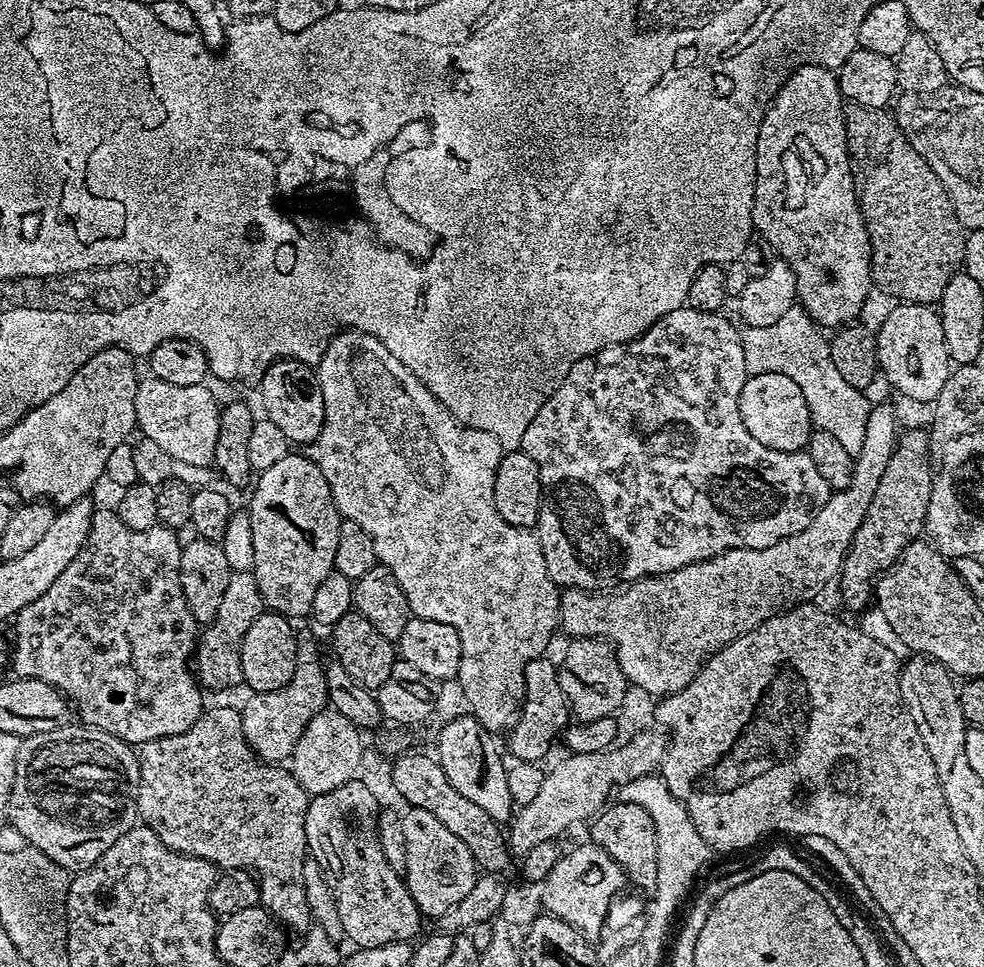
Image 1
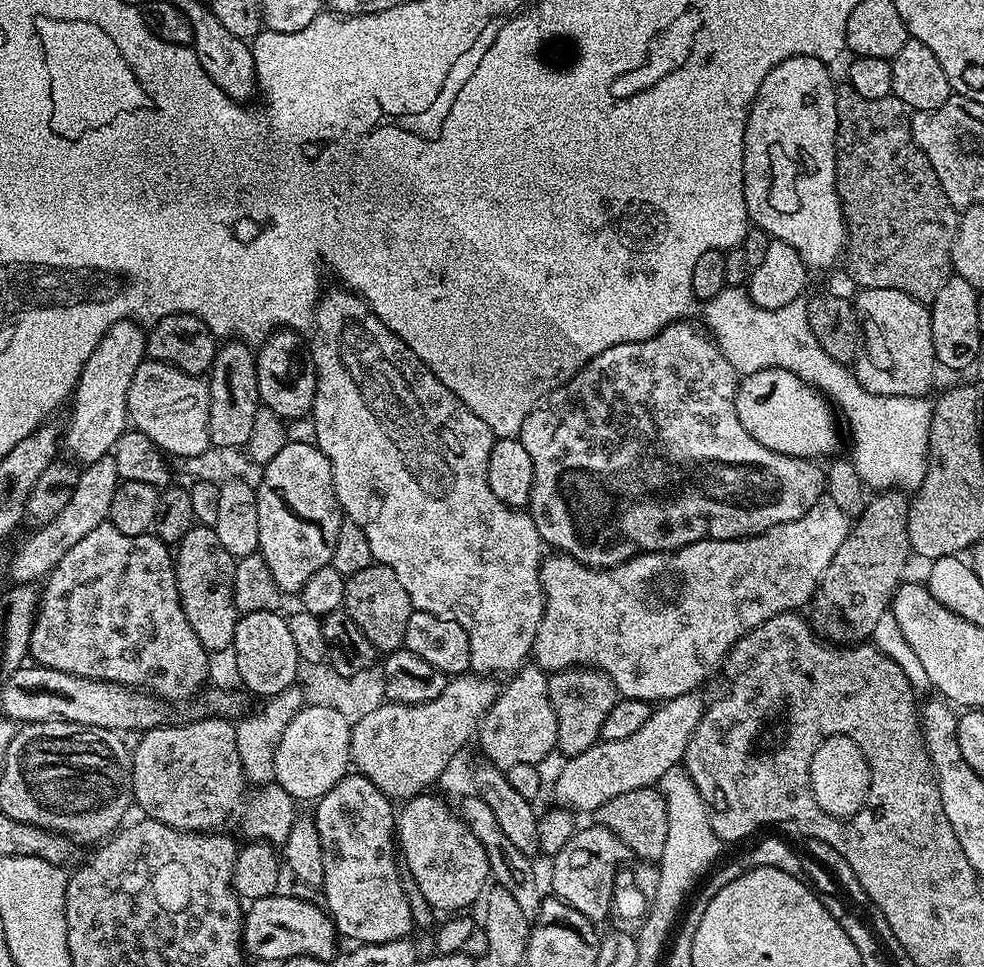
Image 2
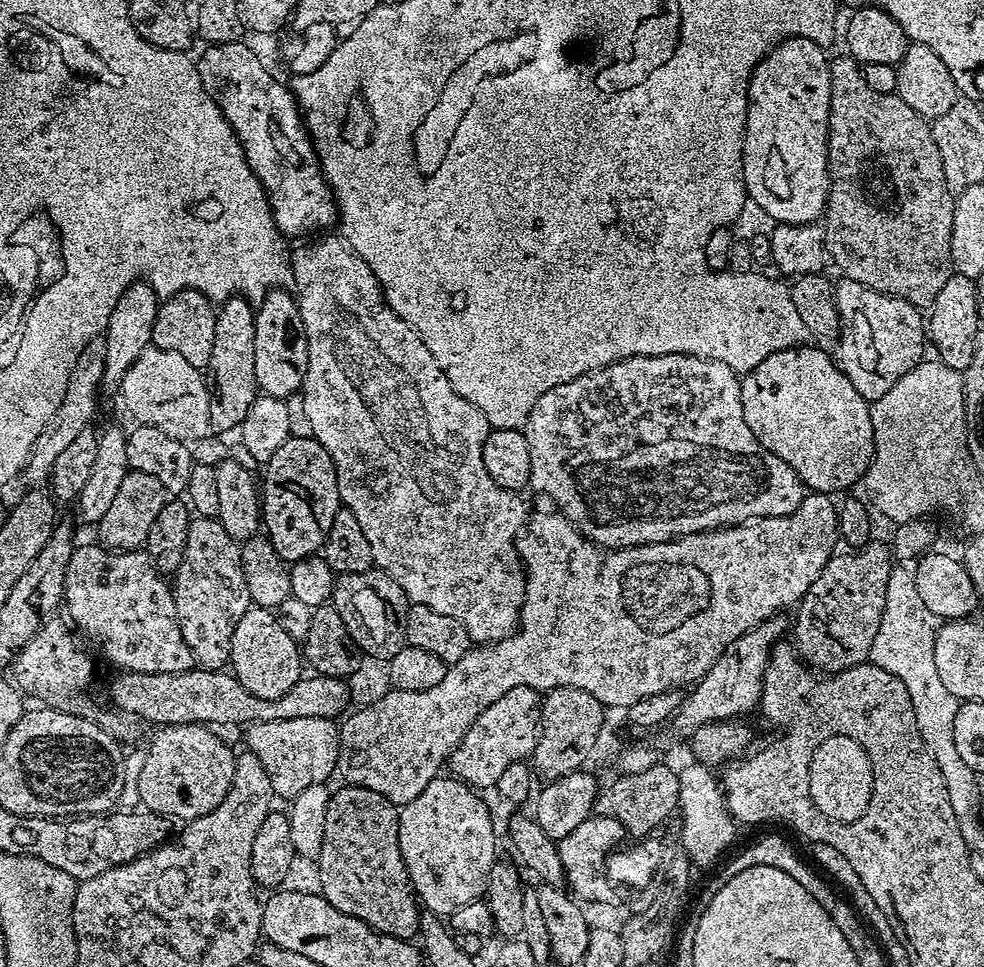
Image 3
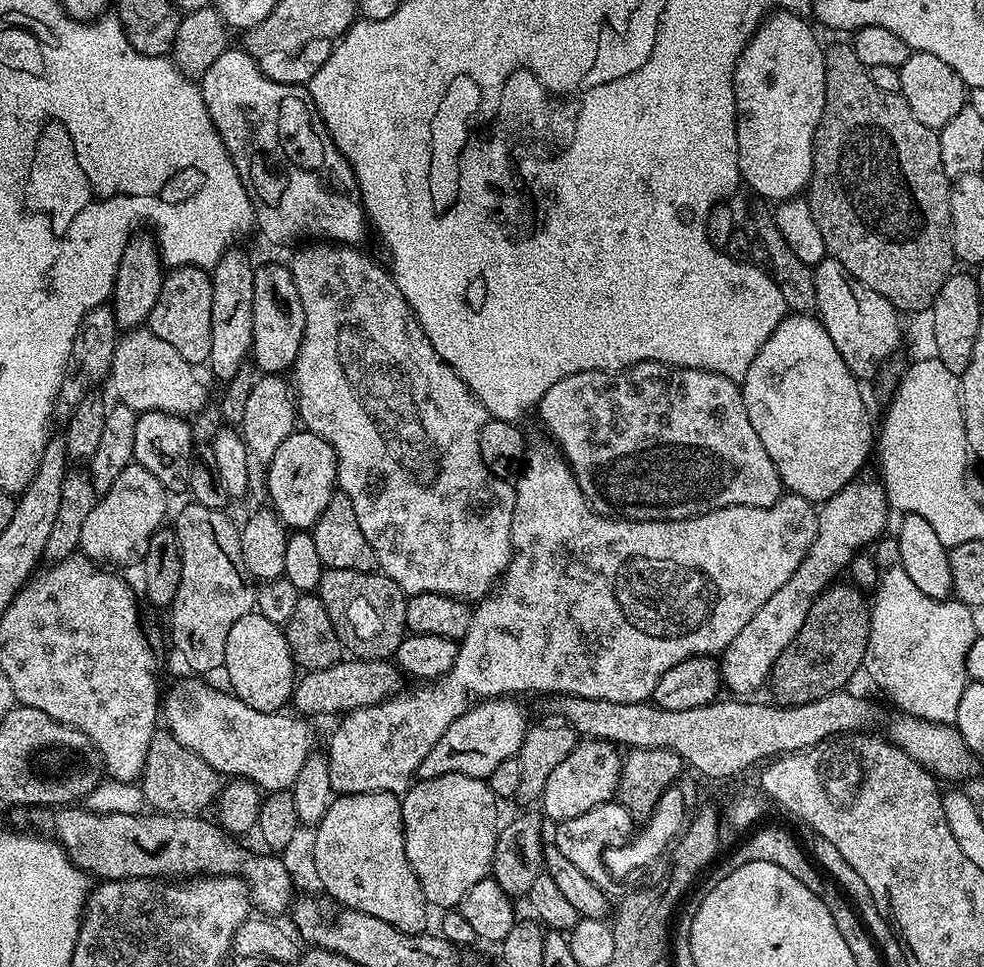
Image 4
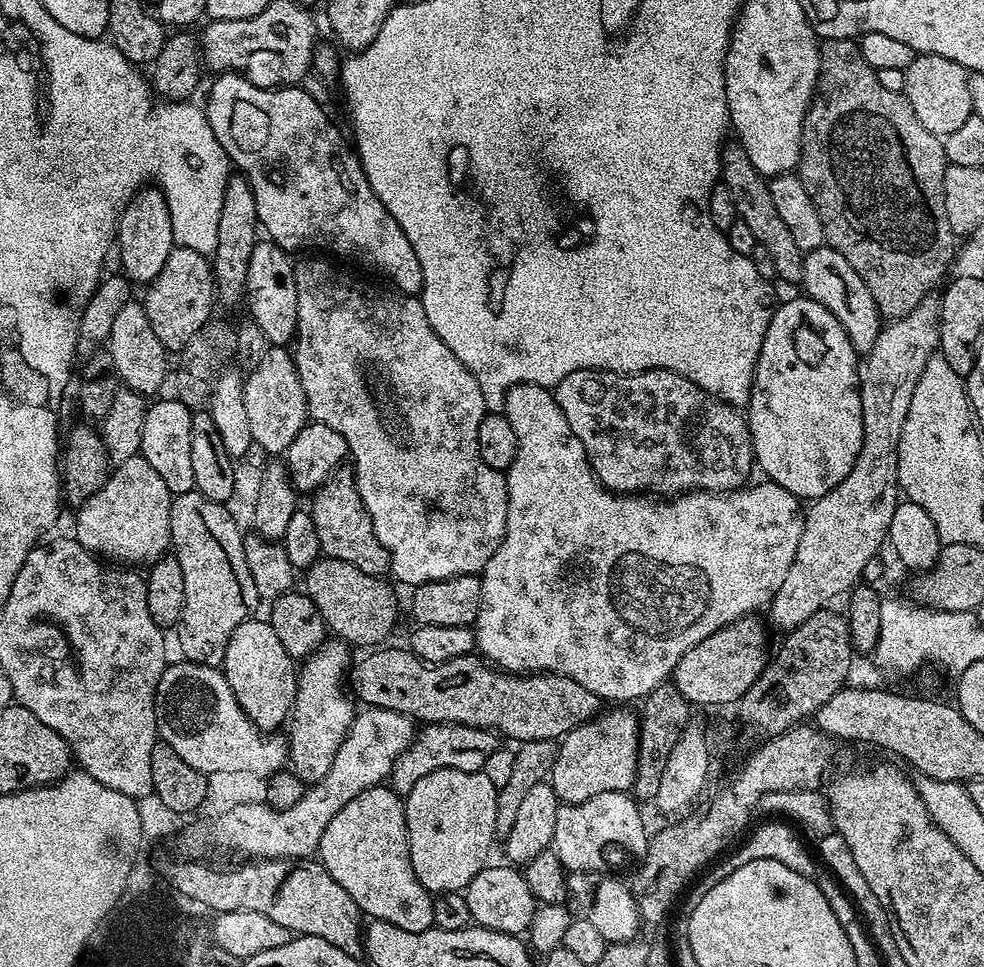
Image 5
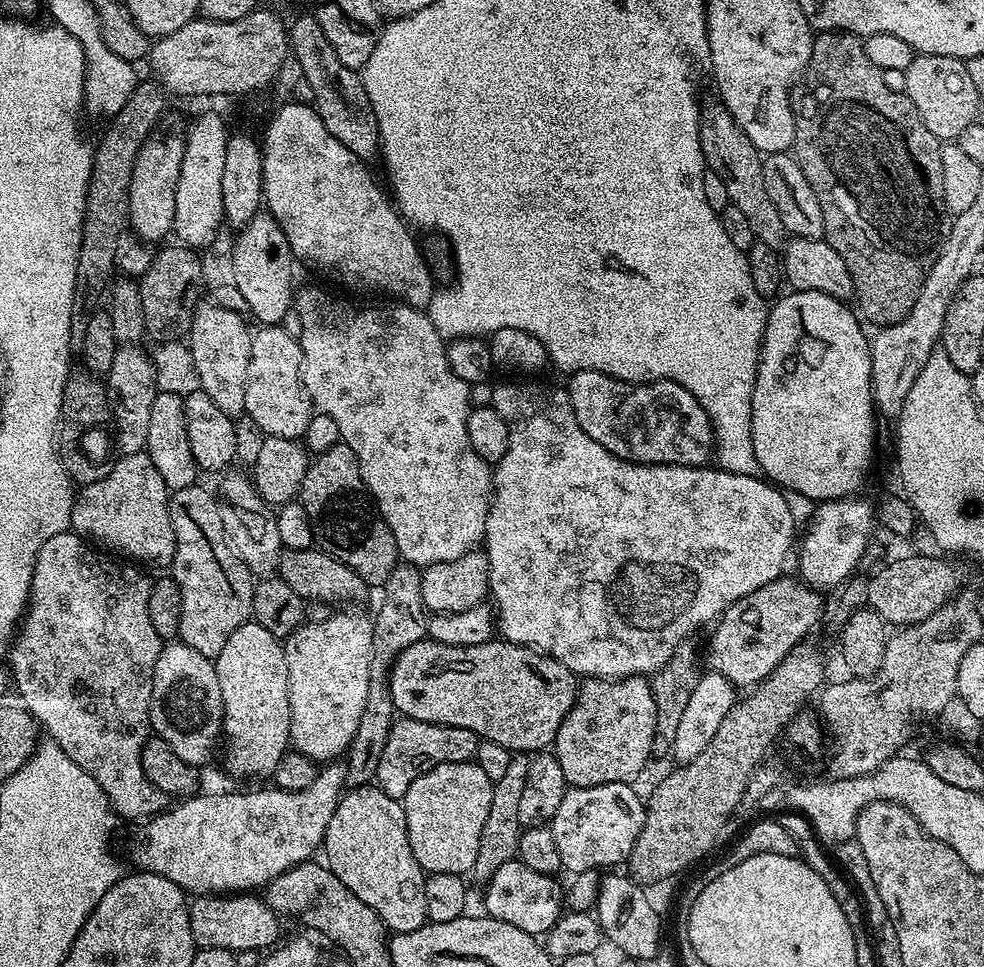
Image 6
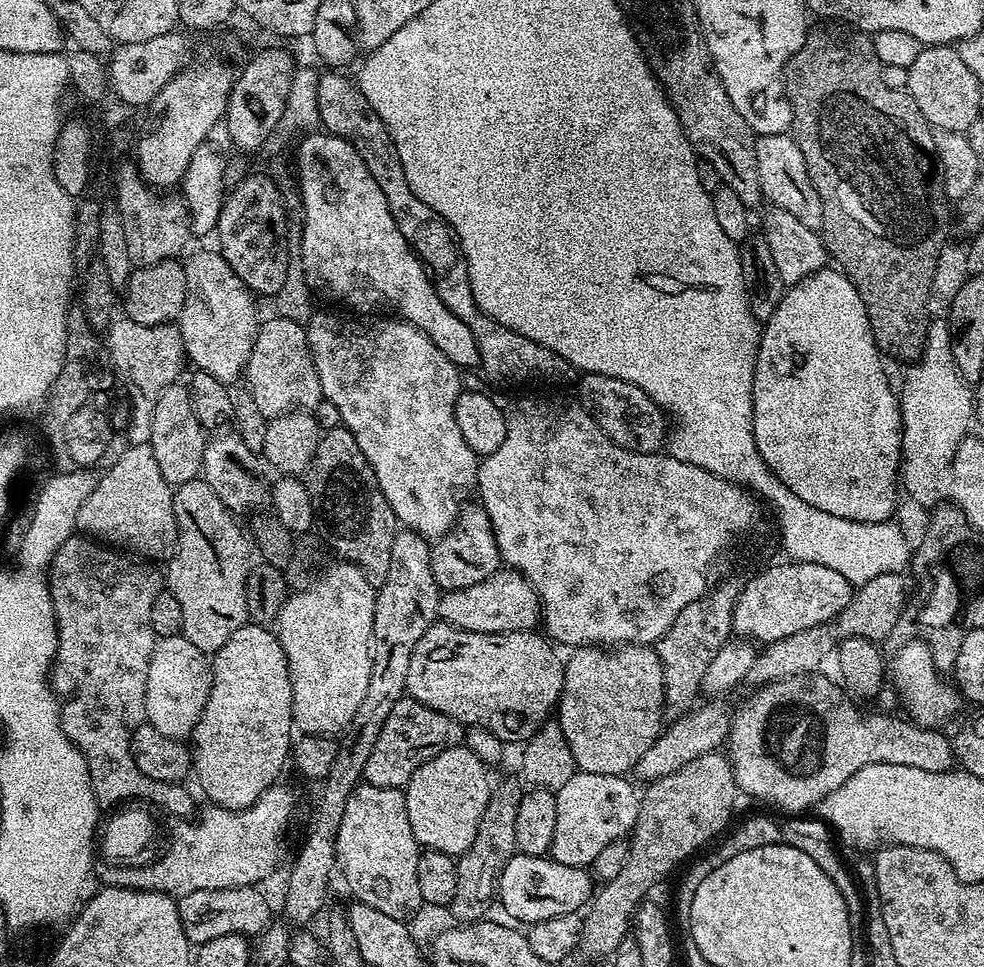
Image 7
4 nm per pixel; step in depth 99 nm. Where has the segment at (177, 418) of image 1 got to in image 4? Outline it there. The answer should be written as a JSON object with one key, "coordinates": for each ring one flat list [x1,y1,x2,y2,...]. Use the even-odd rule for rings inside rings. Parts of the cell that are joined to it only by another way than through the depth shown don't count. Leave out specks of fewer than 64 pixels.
{"coordinates":[[141,326,128,331,116,341,110,385,116,391,115,399,137,414,142,412,165,412,175,416,192,418,197,412,203,410,209,399,208,392,200,385,196,377,197,369,187,364,174,350,158,338,158,334,151,332,147,326]]}

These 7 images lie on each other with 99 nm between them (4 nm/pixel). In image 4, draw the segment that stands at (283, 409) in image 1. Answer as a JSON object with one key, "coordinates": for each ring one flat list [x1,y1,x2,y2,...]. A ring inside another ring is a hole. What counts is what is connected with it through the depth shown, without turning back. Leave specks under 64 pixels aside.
{"coordinates":[[287,263,264,264,254,274,254,338,251,355,264,374,284,374,300,357,302,334,306,330,306,314,302,314,302,298,294,286,292,269]]}

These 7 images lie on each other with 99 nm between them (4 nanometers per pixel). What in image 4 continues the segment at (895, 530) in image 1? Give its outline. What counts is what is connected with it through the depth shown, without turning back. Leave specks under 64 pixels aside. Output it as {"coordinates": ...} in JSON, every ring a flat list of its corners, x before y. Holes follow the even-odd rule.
{"coordinates":[[837,582,832,587,825,590,822,595,810,606,806,614,806,622,802,622,802,630,782,650,782,654,776,659,776,665,772,667,770,677,770,689,774,695,775,703,781,706,791,706,793,704,809,704,818,698,826,698,826,694,847,689,852,680,852,675,861,671,864,655,866,654,867,636,871,628,869,620,870,604,865,593,860,591,851,583]]}

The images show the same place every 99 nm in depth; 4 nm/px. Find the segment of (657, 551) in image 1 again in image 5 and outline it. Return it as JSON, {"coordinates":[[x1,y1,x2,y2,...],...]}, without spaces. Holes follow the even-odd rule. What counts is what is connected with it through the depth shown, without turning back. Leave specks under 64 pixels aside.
{"coordinates":[[593,368,590,370,574,370,574,374,566,374,566,378,562,378,562,382,556,385,554,395,558,406,562,406,562,414,566,414,566,422,570,422,570,430,574,430,574,434,578,434,578,442,582,442,582,446,592,462,592,469,601,481,613,490,619,490,624,494,636,494,641,490,651,490,656,494,680,494,693,486,699,485,696,483,708,476,707,491,734,492,737,488,745,487,753,479,753,477,751,478,752,472,754,473,752,435,748,429,745,413,739,407,726,404,722,400,710,399,706,390,702,390,694,382,682,378,682,374,674,374,670,370,662,370,661,368,635,374,599,372]]}

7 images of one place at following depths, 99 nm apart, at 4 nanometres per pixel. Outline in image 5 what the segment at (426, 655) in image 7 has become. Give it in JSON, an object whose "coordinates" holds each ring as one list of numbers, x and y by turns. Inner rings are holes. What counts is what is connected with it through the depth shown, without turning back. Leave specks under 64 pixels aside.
{"coordinates":[[384,646,379,650,369,651,372,652,369,656,364,656,361,660,359,657,351,665,350,692,359,703,361,700,361,705,394,710,403,716,412,717,416,722,474,726,487,732,494,732,497,737,504,739,505,736,508,740,516,740,515,742,520,744,535,740,559,741,570,730,599,716,602,711,600,697,590,694,590,690,586,690,586,686,578,686,578,682,574,682,574,678,566,678,553,672,509,674,485,662,476,654,454,658,450,662,441,664,426,664,407,647,388,647]]}

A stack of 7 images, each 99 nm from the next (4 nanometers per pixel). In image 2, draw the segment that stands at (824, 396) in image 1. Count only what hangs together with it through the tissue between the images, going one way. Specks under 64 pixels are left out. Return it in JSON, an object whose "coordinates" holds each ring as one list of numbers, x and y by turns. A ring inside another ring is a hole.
{"coordinates":[[743,287,724,288,719,299,728,304,740,304,744,311,741,316,732,316,729,320,716,320,717,305,712,302,703,305,703,323,737,374,745,377,758,370,791,368,798,378,812,385,817,392,824,393,835,411,843,419,844,416,848,419,848,432,852,435,850,459,869,489,915,490,919,487,927,470,933,410,931,399,924,396,875,396,867,392,856,381,849,365,834,362,834,358,818,346,818,338,814,338,814,330,810,330,808,305,803,299,778,310,766,310,750,299]]}

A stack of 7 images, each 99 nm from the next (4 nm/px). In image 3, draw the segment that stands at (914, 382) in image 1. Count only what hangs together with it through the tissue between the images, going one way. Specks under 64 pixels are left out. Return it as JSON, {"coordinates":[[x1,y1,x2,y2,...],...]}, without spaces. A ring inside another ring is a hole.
{"coordinates":[[840,278,840,281,835,281,834,293,836,296,836,306,840,315,840,331,838,333,838,341,840,345,834,351,835,359,838,361,840,371,846,373,850,378,850,382,854,382,854,390,858,390,858,394,862,394,862,398,869,402,882,398,882,394,886,394,890,390,890,386,894,386,894,382,898,382,898,378,902,378,902,374,906,374,910,370,914,370,914,366,925,359,924,344,926,348,926,320,922,315,921,309,915,308,910,302,906,302,902,298,894,298,882,294,878,290,870,290,866,286,862,286,862,282,854,282,847,278]]}

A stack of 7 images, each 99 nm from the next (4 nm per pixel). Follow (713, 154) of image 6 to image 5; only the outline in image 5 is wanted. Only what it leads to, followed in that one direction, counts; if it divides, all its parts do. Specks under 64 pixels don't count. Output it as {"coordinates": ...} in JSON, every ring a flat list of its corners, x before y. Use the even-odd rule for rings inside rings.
{"coordinates":[[728,142,723,145,720,154,720,174,726,190,730,190,730,195,734,198,738,219,750,226,757,245,770,253,777,277,781,281,802,281,805,253,794,243,790,230,786,230,786,222,782,222,781,216,778,215,778,209,774,207,774,198,770,198,768,180,758,170,754,170,754,162,750,162,746,150,739,142]]}

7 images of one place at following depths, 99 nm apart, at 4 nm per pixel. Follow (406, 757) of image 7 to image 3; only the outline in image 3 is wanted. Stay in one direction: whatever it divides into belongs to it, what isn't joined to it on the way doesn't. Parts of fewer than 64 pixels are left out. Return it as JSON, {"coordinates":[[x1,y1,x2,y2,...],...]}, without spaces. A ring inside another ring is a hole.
{"coordinates":[[514,686,514,690,506,690,506,694,502,698,498,698,498,702,494,702,486,710,482,710,482,714,478,714,478,718,470,726,470,730,466,730,462,742,458,742,458,746,448,757,447,767,450,769,451,775,472,785,477,790,495,789,499,776,513,762,527,761,531,757,534,746,540,737,541,699,541,693,535,692,530,686]]}

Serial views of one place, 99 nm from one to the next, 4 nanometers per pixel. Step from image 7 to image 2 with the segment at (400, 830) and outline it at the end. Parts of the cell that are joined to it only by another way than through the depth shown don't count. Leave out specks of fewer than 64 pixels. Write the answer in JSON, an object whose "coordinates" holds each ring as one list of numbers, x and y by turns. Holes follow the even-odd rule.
{"coordinates":[[359,774,344,776,314,804,324,863,323,903,337,933,361,945,402,940,414,928,406,894,398,883,398,812,392,807,390,797]]}

